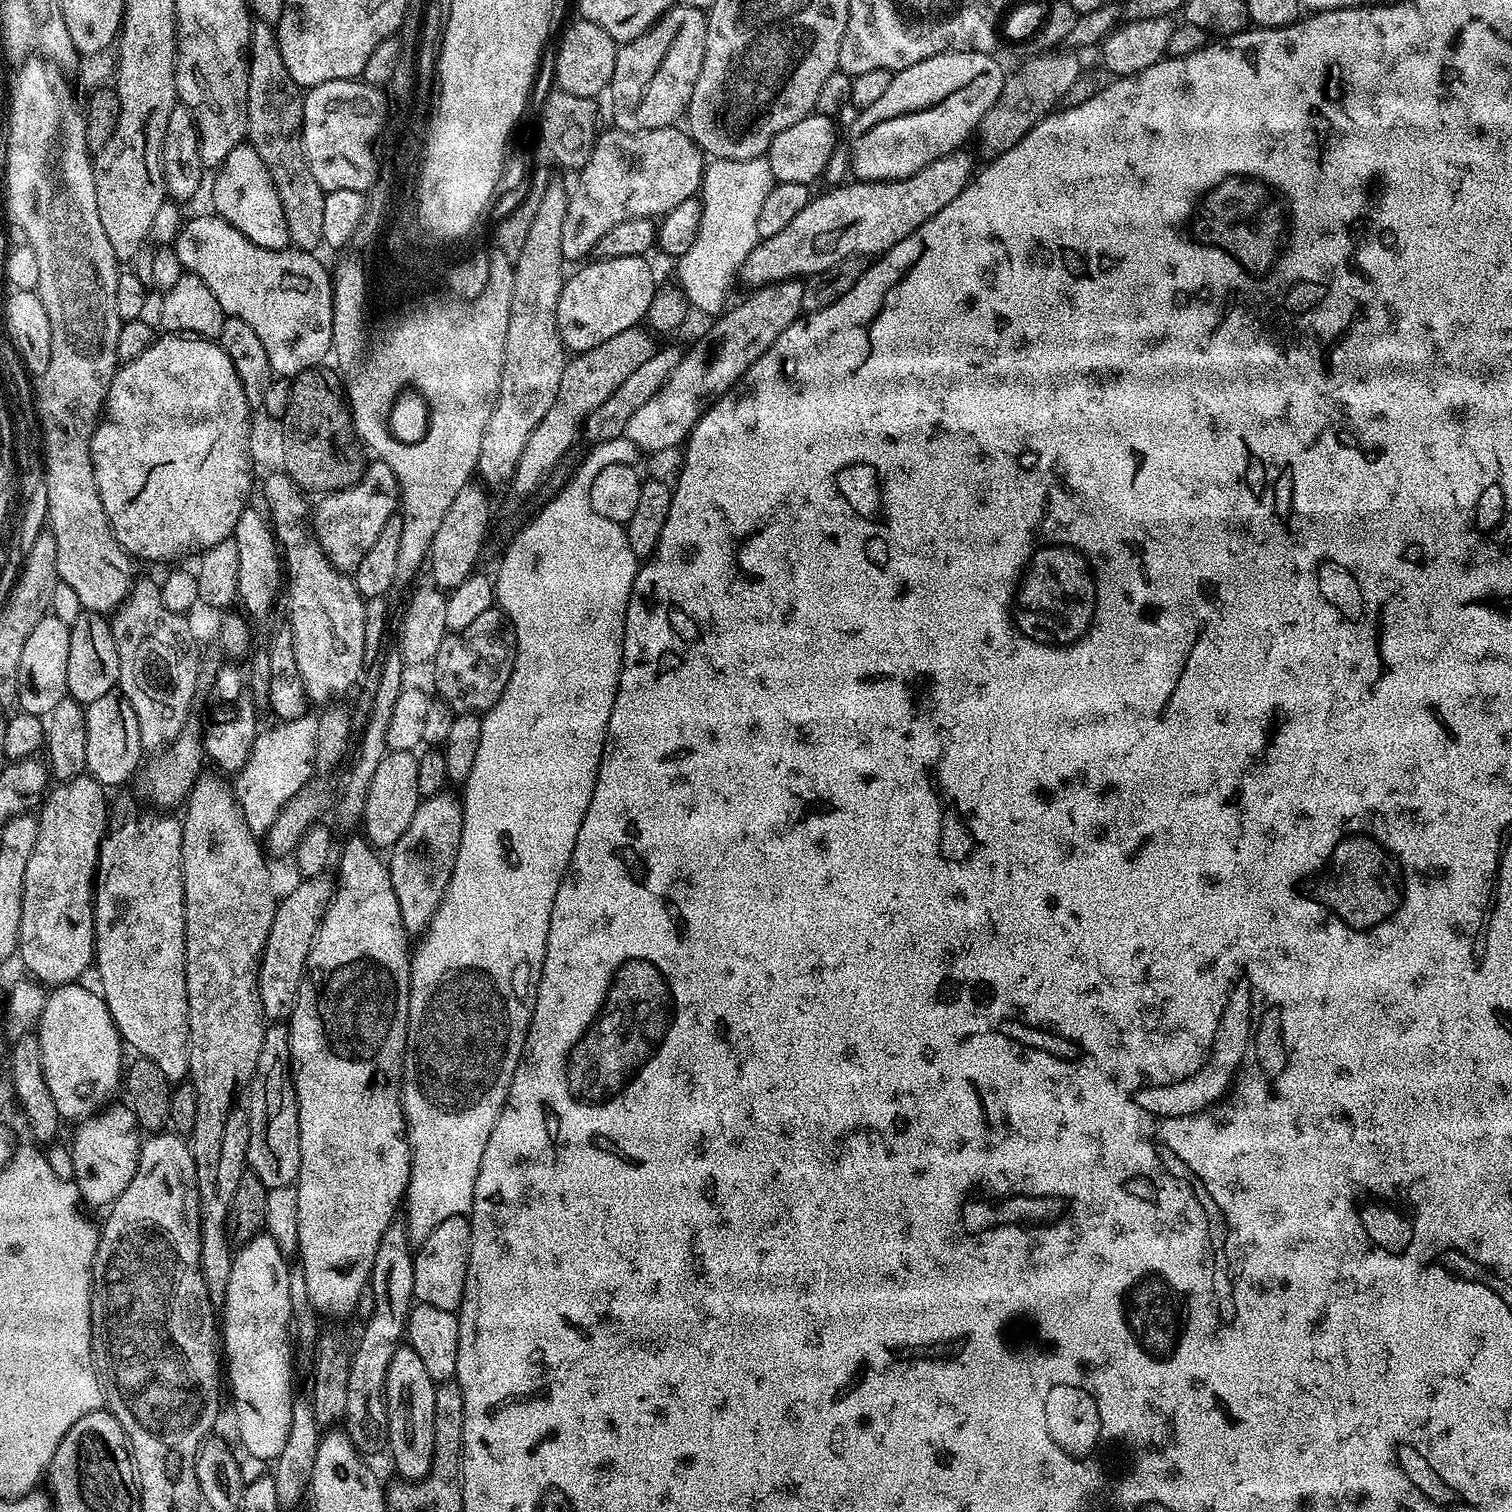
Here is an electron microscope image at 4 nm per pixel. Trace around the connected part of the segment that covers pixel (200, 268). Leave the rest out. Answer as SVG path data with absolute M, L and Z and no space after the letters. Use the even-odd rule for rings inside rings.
M215 214L187 221L177 232L174 247L181 265L210 286L225 317L242 318L258 334L276 376L293 378L329 359L334 322L332 277L319 255L293 246L266 250Z

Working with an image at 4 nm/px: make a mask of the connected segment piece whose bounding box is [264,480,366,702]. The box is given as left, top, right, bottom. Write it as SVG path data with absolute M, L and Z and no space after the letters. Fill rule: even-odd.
M282 480L278 484L268 484L264 488L266 502L270 510L268 513L272 530L283 549L286 574L290 576L288 598L290 600L290 621L288 627L294 634L294 654L298 663L299 673L302 674L303 684L306 686L309 699L324 700L334 694L346 691L356 683L363 668L366 667L365 652L365 599L356 590L351 577L341 574L331 563L323 549L310 539L305 518L306 499L303 493L292 481Z

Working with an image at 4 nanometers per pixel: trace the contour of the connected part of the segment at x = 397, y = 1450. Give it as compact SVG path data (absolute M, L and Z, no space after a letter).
M401 1346L390 1358L382 1389L382 1404L388 1407L388 1448L399 1479L404 1482L423 1480L432 1468L434 1454L434 1398L436 1384L426 1374L422 1358L410 1346Z

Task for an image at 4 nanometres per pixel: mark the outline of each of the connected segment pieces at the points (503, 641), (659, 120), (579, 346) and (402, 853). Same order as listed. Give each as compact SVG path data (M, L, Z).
M493 606L486 614L474 618L470 626L460 632L449 632L438 646L438 654L430 661L432 676L436 679L439 699L448 704L453 713L474 712L483 714L502 694L506 682L510 682L512 663L516 657L516 634L507 616Z
M682 2L668 11L638 38L619 45L616 49L614 74L610 85L612 92L612 120L622 132L645 132L655 128L670 128L685 115L690 98L694 94L694 82L702 70L702 58L706 54L706 30L708 17L705 9L691 8Z
M645 257L593 259L593 264L585 263L576 273L569 275L564 281L564 289L558 298L556 311L556 330L560 333L560 341L569 353L585 352L606 338L614 338L614 334L622 334L622 330L637 327L647 317L650 298L654 298L658 280L652 277L652 268Z
M441 790L421 799L406 830L391 845L392 857L387 857L386 863L405 928L422 930L432 920L456 865L463 821L464 805L461 797L451 796L448 790Z

